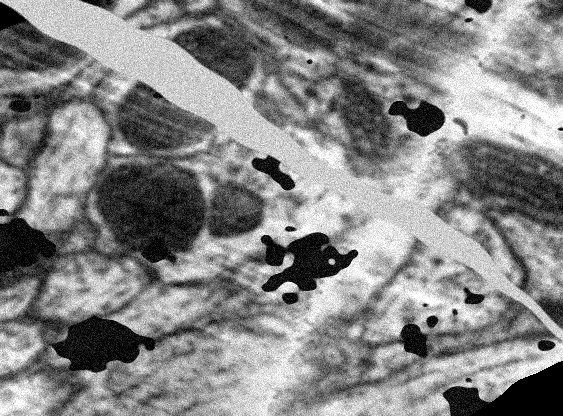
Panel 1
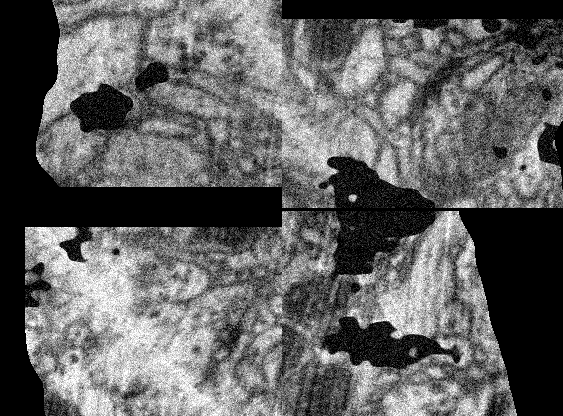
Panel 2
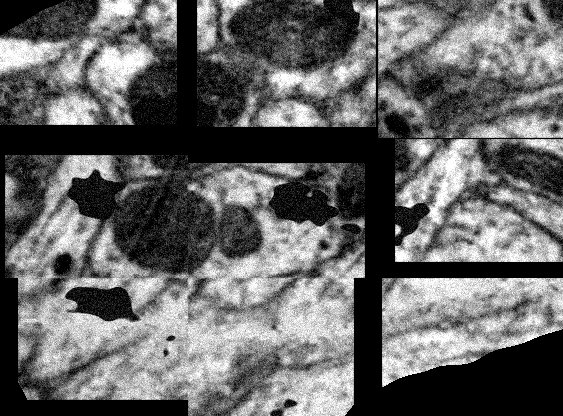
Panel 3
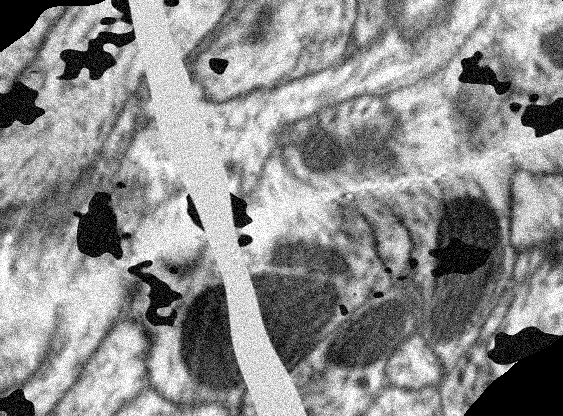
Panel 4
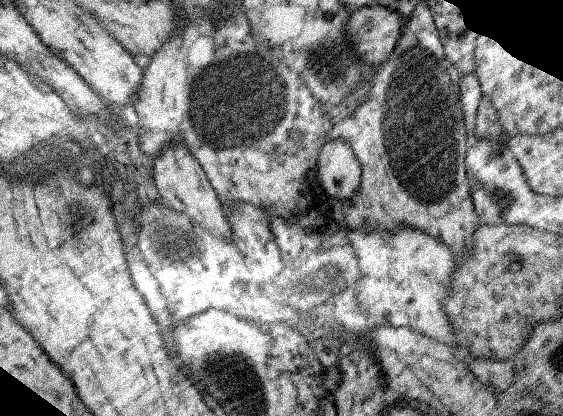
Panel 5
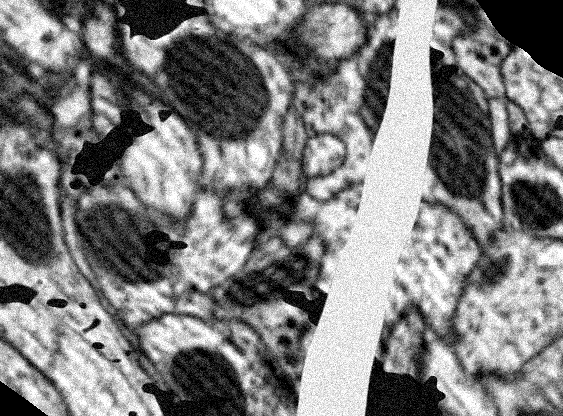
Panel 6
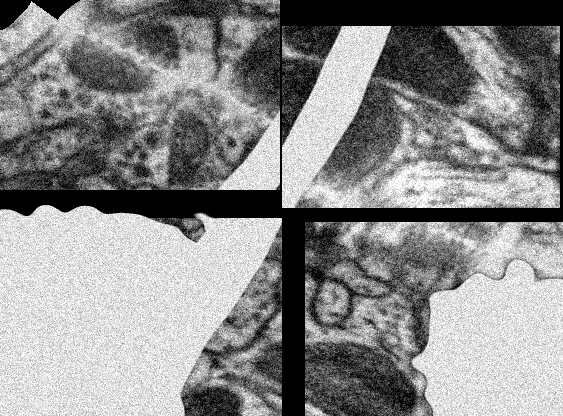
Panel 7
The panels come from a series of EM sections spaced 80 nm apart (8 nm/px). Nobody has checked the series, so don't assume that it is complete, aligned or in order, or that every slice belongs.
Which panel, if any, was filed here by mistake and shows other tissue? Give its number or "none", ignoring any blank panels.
2

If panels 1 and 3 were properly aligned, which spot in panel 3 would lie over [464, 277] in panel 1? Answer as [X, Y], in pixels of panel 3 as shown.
[504, 241]

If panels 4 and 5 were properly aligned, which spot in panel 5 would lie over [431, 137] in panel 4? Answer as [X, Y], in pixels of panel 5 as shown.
[445, 279]

